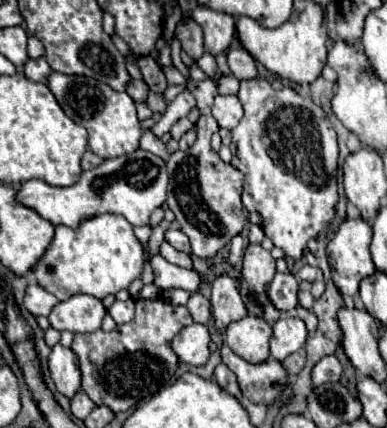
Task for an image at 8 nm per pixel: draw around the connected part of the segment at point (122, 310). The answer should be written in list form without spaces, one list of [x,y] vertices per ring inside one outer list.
[[[134,299],[114,301],[114,305],[108,309],[108,313],[112,315],[112,319],[114,319],[118,325],[132,321],[132,317],[134,317]]]

